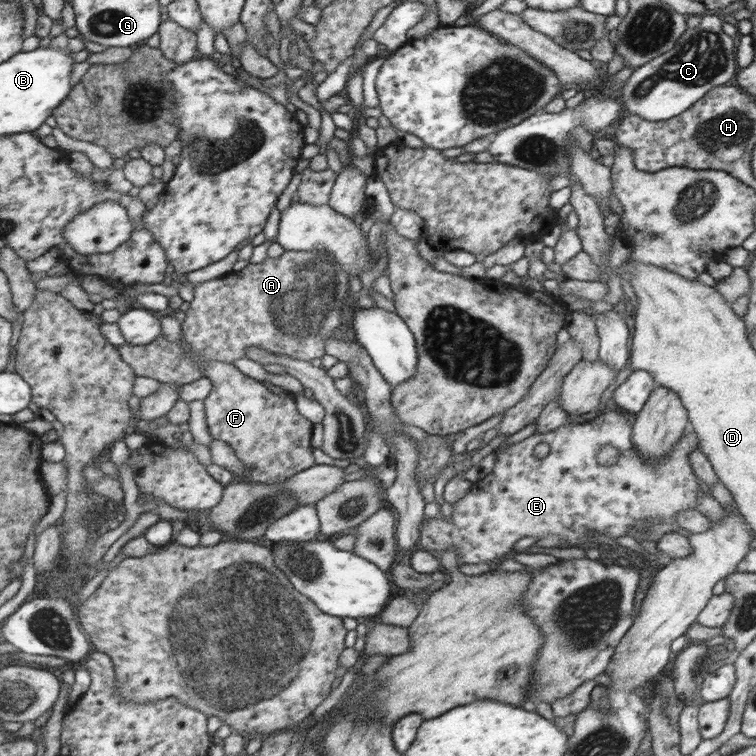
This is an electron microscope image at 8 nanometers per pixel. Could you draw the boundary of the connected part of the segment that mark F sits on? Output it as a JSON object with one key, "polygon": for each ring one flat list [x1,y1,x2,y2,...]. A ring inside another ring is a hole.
{"polygon":[[198,356,192,360,196,364,203,365,205,377,213,381,213,390,204,400,206,404,207,424,214,440,226,442,235,449,237,456,247,467,247,476,255,483,275,484,283,483,299,472,317,465,313,456,313,444,311,436,314,433,314,422,311,422,298,409,297,399,290,393,275,394,271,392,263,381,249,378,240,372,237,367,227,362,204,362,197,360]]}

